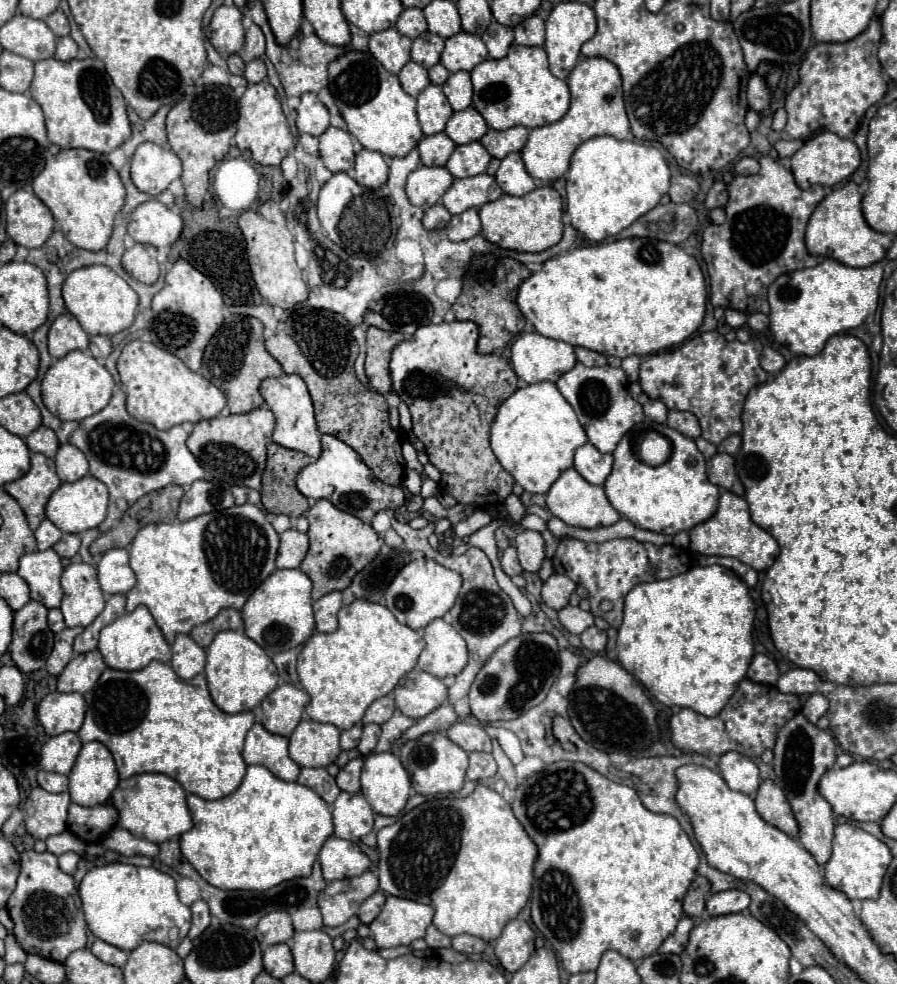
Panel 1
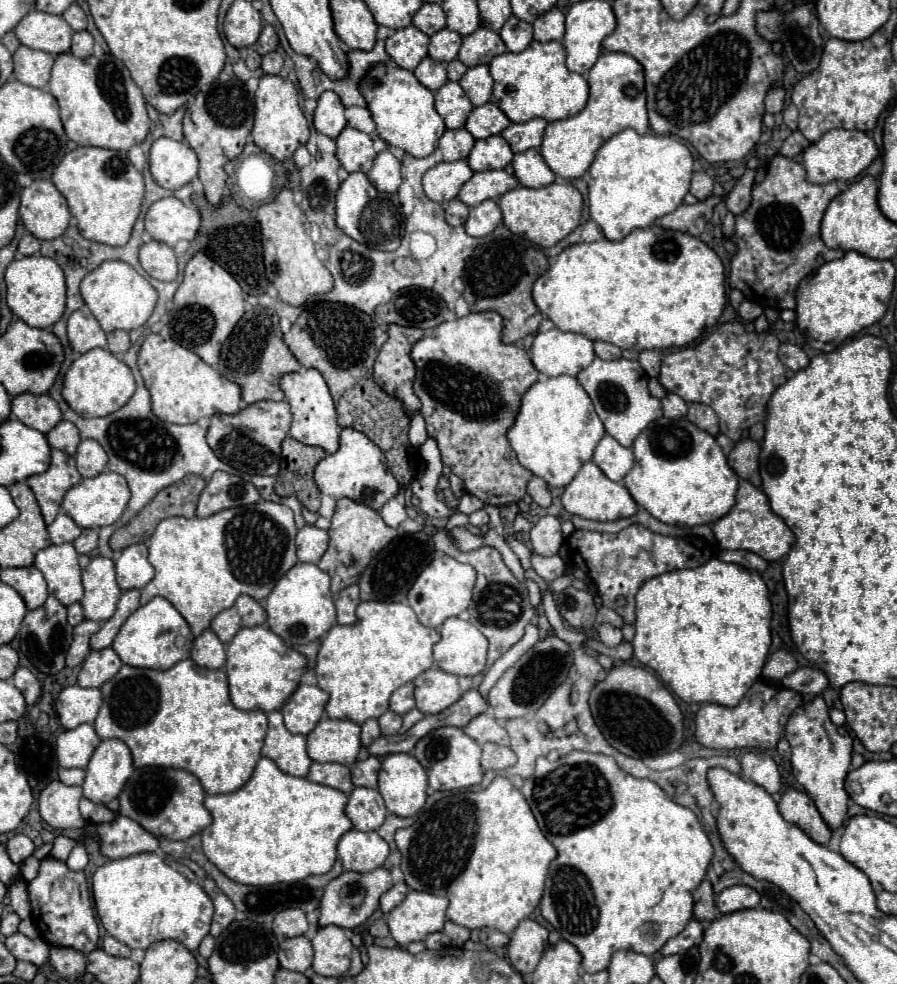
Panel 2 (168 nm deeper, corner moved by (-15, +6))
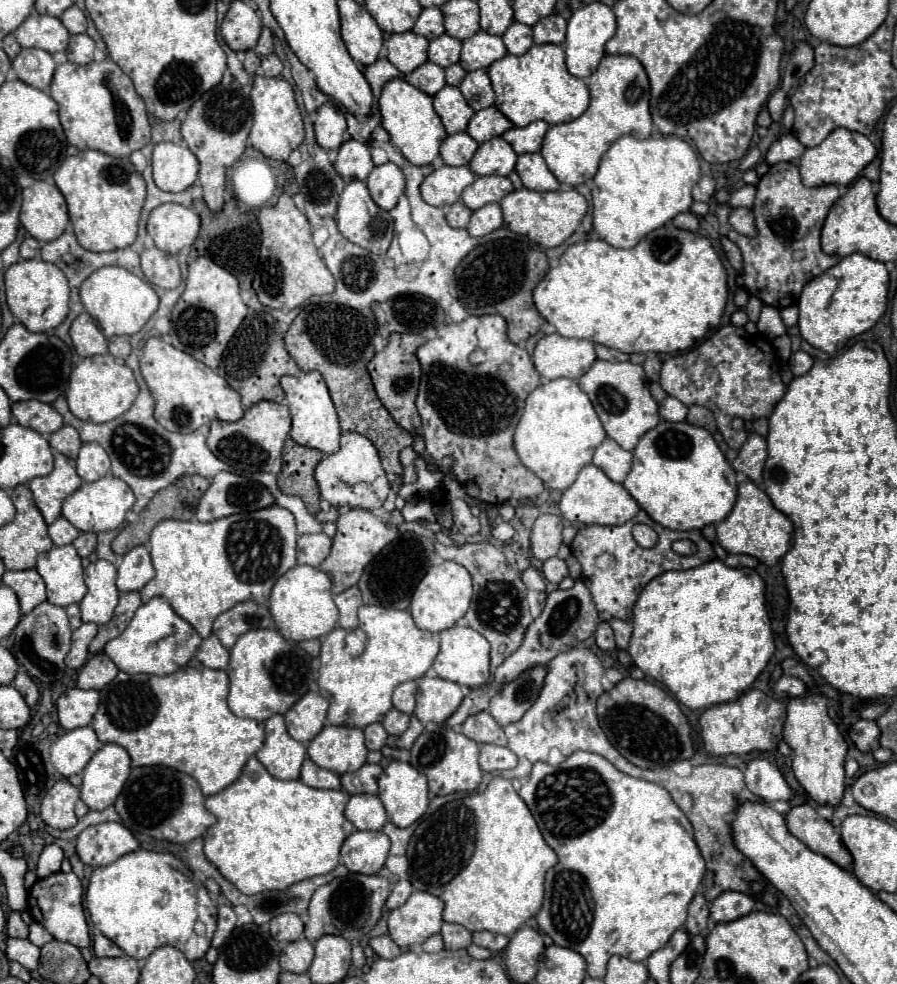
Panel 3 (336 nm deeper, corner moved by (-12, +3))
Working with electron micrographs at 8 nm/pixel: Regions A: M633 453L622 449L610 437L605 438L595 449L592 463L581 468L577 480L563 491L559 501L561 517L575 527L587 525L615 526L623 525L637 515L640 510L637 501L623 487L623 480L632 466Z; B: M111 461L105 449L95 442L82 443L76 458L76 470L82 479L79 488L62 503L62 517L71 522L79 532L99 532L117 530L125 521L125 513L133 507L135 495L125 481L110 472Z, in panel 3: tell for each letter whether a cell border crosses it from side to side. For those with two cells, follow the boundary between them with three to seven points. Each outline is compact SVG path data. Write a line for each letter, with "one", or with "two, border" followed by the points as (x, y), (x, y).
A: two, border (592, 464), (595, 464), (612, 480), (622, 484)
B: two, border (110, 473), (95, 480), (82, 482)

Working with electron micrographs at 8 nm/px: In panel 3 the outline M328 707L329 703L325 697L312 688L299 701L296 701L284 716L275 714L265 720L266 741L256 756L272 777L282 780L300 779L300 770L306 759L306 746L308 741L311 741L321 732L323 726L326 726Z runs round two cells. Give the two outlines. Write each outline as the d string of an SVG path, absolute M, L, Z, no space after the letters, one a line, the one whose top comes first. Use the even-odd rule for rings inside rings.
M315 689L305 693L299 701L284 714L287 732L290 737L308 744L326 726L329 703Z
M272 715L264 722L266 741L256 753L269 774L276 779L300 779L300 770L306 759L306 744L291 738L284 716Z

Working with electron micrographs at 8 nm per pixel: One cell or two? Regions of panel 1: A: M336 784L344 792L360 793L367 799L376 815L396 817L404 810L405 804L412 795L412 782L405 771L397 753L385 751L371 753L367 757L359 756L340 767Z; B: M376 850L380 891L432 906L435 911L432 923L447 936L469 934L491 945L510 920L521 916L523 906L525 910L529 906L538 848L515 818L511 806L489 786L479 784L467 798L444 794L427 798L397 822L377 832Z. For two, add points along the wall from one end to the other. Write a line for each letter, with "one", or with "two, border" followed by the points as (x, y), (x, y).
A: two, border (364, 757), (359, 779), (360, 792)
B: one

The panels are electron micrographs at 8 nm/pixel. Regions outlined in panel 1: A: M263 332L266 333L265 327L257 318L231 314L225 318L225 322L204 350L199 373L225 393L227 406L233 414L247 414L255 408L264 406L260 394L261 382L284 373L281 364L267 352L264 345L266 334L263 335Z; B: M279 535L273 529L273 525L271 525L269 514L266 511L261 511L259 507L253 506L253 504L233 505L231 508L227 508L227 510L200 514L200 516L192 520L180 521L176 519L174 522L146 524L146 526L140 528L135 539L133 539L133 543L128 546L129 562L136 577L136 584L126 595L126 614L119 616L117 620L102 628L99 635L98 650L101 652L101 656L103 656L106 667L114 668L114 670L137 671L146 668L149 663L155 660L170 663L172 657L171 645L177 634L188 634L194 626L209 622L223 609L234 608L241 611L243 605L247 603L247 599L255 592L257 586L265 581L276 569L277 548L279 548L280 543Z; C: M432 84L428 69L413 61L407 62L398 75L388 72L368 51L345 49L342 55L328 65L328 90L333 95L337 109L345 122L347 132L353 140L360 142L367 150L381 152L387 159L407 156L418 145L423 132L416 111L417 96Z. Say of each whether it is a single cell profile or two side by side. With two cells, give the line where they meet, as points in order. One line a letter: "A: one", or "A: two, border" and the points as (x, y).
A: one
B: two, border (126, 613), (139, 604), (144, 605), (154, 619), (162, 636), (170, 645)
C: two, border (398, 75), (400, 85), (415, 99)

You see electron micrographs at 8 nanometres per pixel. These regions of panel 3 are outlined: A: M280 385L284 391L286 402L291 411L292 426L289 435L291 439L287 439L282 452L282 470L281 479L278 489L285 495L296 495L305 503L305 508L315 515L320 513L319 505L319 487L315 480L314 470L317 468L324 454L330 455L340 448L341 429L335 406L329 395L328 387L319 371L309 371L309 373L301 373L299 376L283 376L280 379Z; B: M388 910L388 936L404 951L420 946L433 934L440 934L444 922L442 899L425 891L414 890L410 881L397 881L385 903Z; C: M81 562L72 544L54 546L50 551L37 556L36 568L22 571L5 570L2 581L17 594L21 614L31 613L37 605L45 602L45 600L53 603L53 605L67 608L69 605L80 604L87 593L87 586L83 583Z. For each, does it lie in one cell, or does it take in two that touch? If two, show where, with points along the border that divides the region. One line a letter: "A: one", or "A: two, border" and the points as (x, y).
A: two, border (291, 439), (304, 446), (321, 450), (324, 453)
B: two, border (413, 889), (404, 903), (388, 912)
C: two, border (36, 568), (35, 570), (44, 582), (47, 599)

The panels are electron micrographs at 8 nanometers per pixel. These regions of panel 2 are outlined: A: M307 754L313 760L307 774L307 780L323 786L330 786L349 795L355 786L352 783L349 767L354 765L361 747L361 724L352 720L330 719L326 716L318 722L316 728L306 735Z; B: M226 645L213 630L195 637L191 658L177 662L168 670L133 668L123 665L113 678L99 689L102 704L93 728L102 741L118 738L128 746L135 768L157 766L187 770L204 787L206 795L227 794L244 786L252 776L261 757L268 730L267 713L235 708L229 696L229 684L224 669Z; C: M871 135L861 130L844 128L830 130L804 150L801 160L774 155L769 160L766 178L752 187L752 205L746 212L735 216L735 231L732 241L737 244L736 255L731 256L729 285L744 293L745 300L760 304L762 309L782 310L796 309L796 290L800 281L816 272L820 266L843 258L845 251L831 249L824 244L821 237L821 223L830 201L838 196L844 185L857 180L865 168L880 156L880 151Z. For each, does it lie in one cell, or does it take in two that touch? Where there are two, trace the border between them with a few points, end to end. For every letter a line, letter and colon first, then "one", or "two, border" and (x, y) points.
A: two, border (313, 761), (336, 762), (349, 766)
B: two, border (190, 658), (202, 668), (223, 668)
C: two, border (800, 160), (805, 177), (810, 182), (825, 183), (838, 180), (842, 184)

